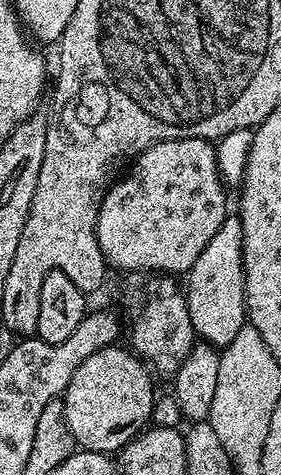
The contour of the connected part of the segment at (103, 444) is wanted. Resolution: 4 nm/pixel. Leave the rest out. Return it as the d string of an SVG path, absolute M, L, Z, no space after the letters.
M112 344L84 359L60 398L68 431L79 450L117 454L151 424L156 400L155 378L136 353L126 347L118 348L117 344Z

